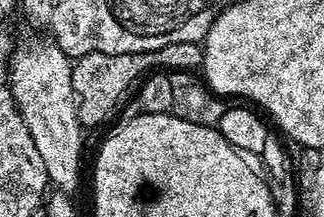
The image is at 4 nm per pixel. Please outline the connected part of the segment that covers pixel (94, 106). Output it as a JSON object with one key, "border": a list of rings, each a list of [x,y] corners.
{"border":[[[178,42],[170,46],[162,46],[153,52],[139,52],[138,54],[95,52],[79,57],[72,65],[72,85],[76,95],[76,113],[80,119],[80,127],[91,130],[99,124],[106,123],[107,120],[115,121],[117,119],[115,116],[125,111],[134,89],[141,83],[145,74],[151,74],[157,70],[187,72],[199,69],[203,62],[203,47],[194,42]]]}

